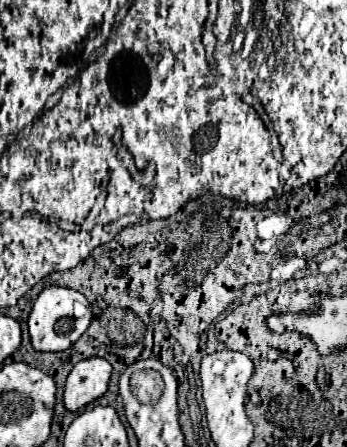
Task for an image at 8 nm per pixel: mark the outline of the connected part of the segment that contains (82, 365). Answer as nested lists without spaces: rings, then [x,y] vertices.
[[[99,357],[79,361],[67,375],[67,383],[63,389],[65,409],[75,413],[81,407],[89,405],[91,401],[95,401],[97,397],[101,397],[107,391],[109,377],[111,377],[109,361]]]

